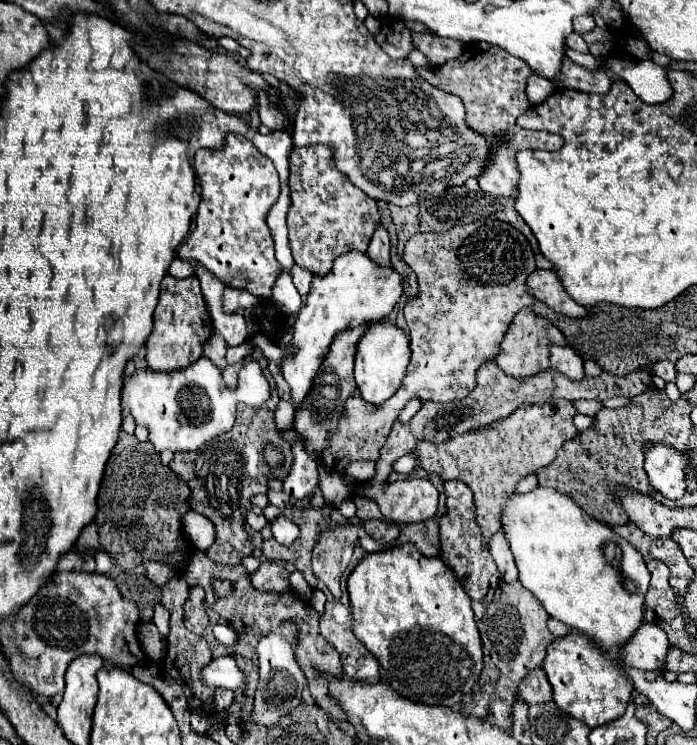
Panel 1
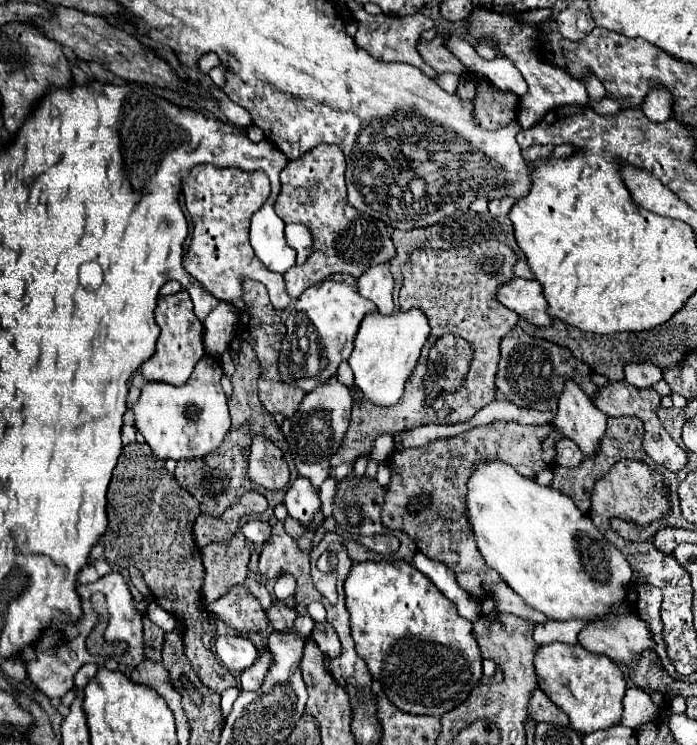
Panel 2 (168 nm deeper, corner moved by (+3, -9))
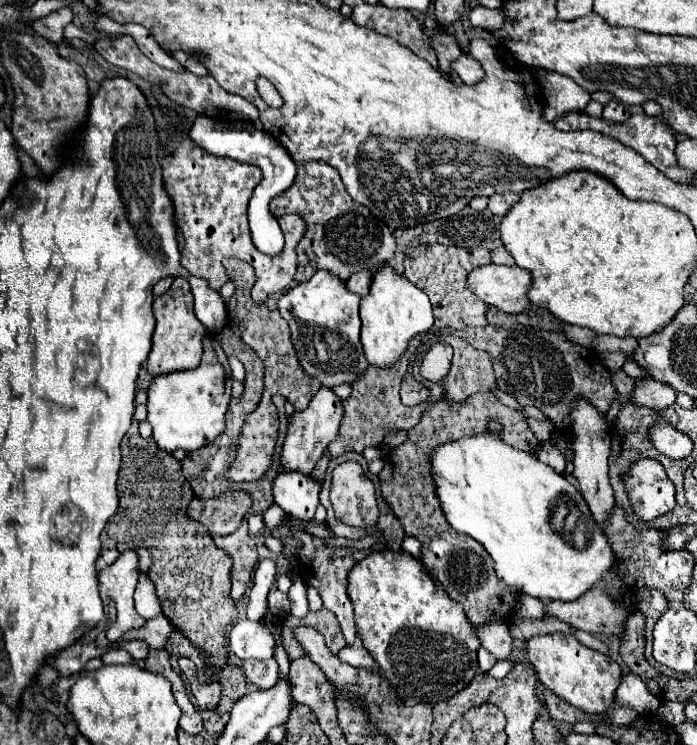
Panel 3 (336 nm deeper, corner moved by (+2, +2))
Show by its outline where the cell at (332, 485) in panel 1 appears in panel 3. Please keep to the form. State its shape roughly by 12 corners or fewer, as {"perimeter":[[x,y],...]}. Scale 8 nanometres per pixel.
{"perimeter":[[326,386],[288,418],[282,464],[312,472],[338,436],[342,400]]}

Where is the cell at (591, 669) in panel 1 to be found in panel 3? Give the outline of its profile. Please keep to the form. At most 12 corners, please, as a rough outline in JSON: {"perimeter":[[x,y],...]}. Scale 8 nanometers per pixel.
{"perimeter":[[572,634],[530,638],[542,686],[586,714],[612,708],[622,670]]}

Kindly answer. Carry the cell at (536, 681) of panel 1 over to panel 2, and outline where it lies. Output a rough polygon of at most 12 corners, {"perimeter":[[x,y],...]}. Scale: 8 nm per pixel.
{"perimeter":[[541,689],[531,697],[537,723],[569,725],[567,715]]}

